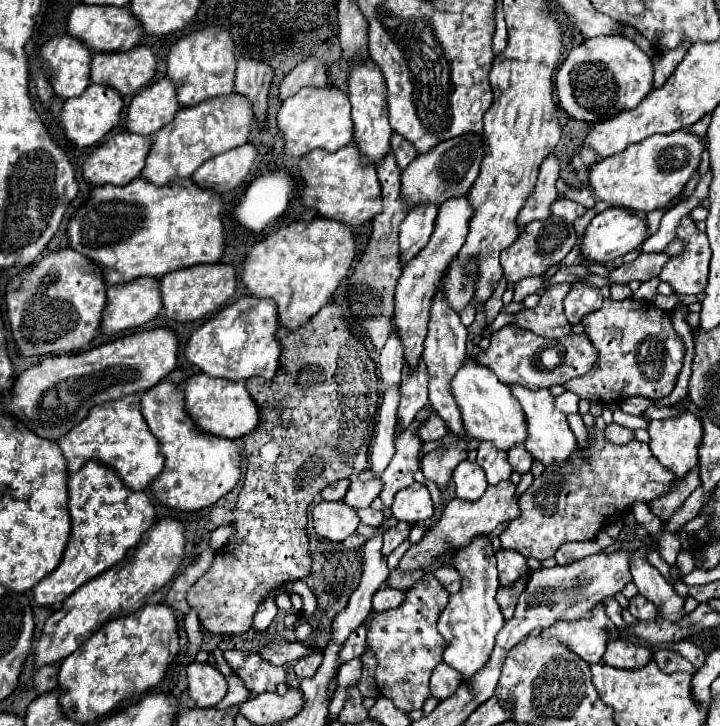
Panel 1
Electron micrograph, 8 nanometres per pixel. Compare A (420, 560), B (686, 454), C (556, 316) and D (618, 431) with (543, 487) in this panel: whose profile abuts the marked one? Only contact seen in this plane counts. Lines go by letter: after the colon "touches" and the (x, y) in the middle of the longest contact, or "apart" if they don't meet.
A: touches (519, 508)
B: touches (661, 463)
C: apart
D: touches (613, 441)

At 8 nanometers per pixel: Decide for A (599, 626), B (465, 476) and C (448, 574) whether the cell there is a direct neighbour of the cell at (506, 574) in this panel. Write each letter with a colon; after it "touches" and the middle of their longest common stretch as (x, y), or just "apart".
A: apart
B: apart
C: apart

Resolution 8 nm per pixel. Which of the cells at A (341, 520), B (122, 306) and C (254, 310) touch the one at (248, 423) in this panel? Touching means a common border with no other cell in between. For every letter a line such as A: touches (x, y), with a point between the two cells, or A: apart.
A: apart
B: apart
C: touches (220, 377)

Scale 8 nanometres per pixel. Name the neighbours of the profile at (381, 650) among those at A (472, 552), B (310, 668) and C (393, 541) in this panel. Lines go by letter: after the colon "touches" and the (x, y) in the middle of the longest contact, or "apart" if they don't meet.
A: touches (439, 631)
B: apart
C: apart

